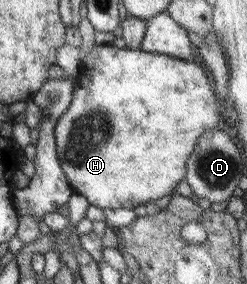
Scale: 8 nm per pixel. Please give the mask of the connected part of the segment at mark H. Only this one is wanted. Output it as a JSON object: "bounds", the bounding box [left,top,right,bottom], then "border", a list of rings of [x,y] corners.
{"bounds":[54,40,222,209],"border":[[[104,40],[97,43],[88,55],[82,53],[81,65],[79,66],[79,75],[76,78],[76,87],[73,90],[73,99],[68,110],[58,119],[57,126],[54,127],[54,136],[56,137],[57,157],[60,160],[62,170],[65,172],[73,192],[85,196],[90,204],[98,208],[128,208],[134,209],[140,204],[156,201],[158,198],[164,198],[168,194],[173,194],[177,184],[180,184],[186,176],[186,165],[188,157],[194,152],[199,138],[209,128],[221,126],[222,119],[216,94],[212,90],[210,80],[206,72],[192,60],[180,60],[163,54],[147,53],[140,49],[127,49],[115,47]]]}

